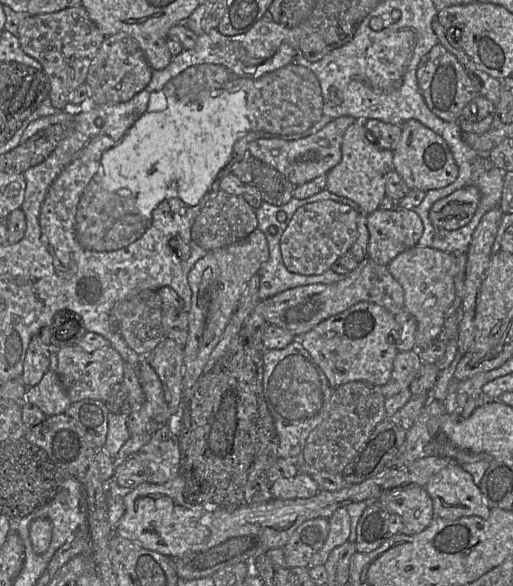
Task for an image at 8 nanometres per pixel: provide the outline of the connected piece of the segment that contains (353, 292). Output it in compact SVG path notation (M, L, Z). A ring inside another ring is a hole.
M368 256L341 281L332 284L309 284L288 289L268 299L260 300L259 304L261 304L261 315L269 325L285 329L296 338L300 338L322 321L342 313L359 302L377 304L393 315L404 308L402 286L391 275L388 266L380 265Z

